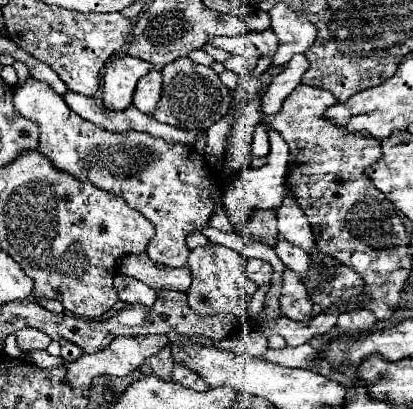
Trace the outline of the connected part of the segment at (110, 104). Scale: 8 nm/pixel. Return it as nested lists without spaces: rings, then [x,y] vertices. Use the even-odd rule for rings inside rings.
[[[125,55],[115,57],[103,77],[103,107],[109,111],[125,111],[131,107],[133,91],[143,75],[147,75],[153,69],[151,63]]]

